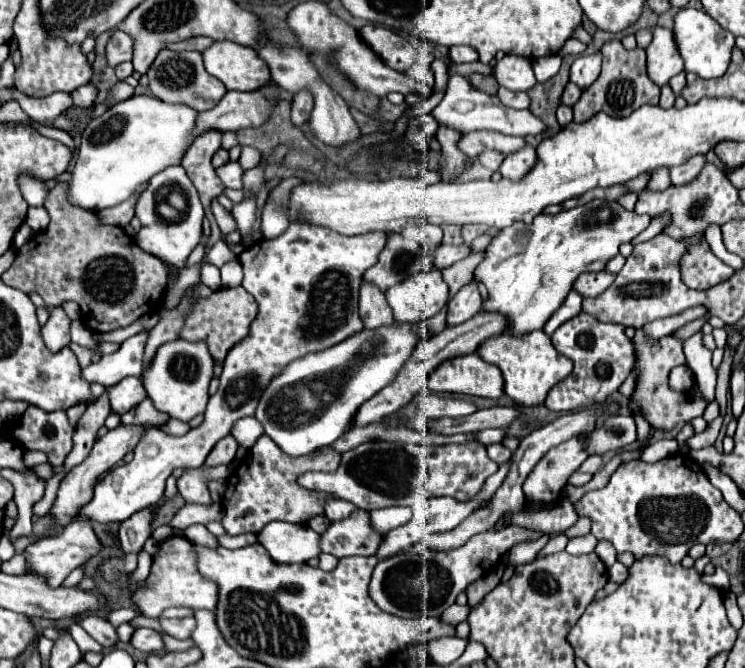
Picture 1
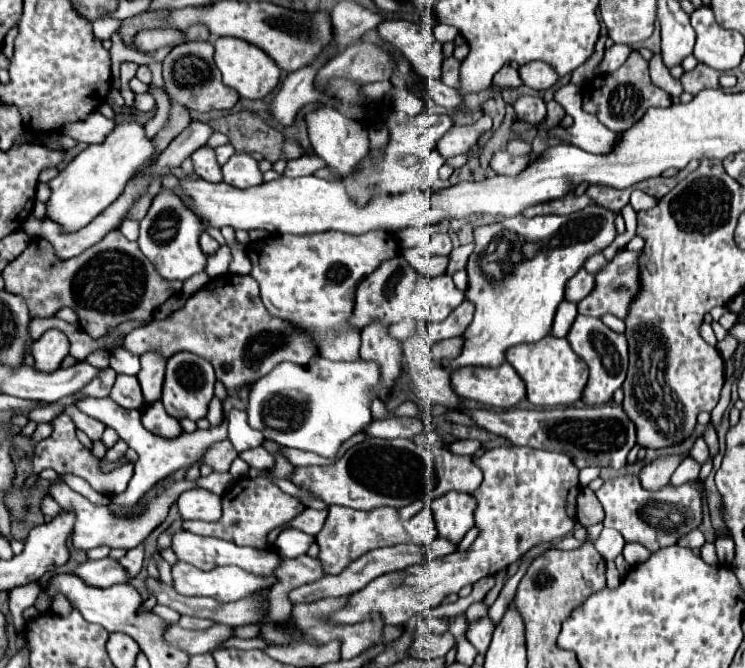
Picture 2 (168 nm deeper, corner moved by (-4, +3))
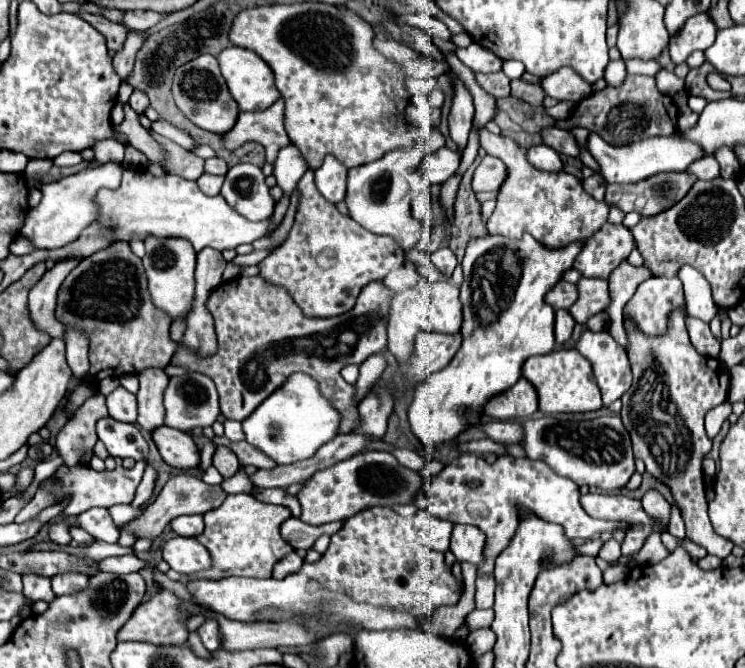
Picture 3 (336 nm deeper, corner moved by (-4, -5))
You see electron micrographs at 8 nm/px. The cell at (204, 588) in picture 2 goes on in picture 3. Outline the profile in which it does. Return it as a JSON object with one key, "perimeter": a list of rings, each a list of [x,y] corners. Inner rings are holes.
{"perimeter":[[[371,507],[369,511],[361,511],[343,521],[343,527],[331,535],[331,543],[327,551],[321,555],[317,563],[305,563],[301,571],[287,575],[285,579],[243,579],[243,577],[225,577],[225,579],[193,579],[187,583],[187,591],[193,599],[229,619],[237,621],[255,621],[257,613],[267,607],[279,607],[283,611],[293,611],[285,619],[299,619],[305,615],[313,615],[317,611],[333,611],[337,621],[347,619],[363,629],[421,629],[421,619],[429,617],[431,611],[439,605],[455,605],[459,601],[459,585],[451,571],[443,563],[443,555],[417,547],[405,541],[403,535],[403,517],[397,515],[389,507]]]}

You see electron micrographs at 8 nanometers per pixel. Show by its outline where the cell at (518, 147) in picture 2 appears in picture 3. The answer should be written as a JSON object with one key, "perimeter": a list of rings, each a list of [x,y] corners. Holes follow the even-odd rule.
{"perimeter":[[[533,145],[527,149],[527,161],[533,163],[533,167],[537,169],[545,169],[545,171],[559,171],[561,169],[561,159],[559,153],[553,151],[547,145]]]}

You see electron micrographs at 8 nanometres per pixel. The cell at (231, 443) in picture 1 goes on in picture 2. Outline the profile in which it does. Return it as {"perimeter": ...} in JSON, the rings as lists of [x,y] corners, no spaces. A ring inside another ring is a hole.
{"perimeter":[[[223,439],[221,443],[215,443],[213,447],[209,447],[209,451],[203,455],[203,463],[211,465],[213,471],[229,471],[233,459],[237,457],[239,453],[233,449],[233,445],[229,443],[229,439]]]}

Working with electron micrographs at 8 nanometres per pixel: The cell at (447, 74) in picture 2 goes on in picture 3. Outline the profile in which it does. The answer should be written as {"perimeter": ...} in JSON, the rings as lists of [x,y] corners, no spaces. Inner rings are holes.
{"perimeter":[[[499,71],[499,73],[475,73],[475,81],[479,83],[479,87],[483,87],[495,99],[505,97],[509,93],[509,79],[505,77],[503,71]]]}

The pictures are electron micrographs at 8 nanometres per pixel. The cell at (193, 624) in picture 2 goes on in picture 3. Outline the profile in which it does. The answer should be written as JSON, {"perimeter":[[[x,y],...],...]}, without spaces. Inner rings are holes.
{"perimeter":[[[207,619],[199,629],[197,629],[203,645],[209,649],[209,651],[215,651],[219,647],[219,627],[217,627],[217,621],[213,619]]]}

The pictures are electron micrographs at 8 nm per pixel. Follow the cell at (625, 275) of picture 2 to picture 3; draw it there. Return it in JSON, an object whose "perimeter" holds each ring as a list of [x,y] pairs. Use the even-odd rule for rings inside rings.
{"perimeter":[[[581,277],[577,287],[579,287],[579,299],[569,309],[569,313],[573,315],[573,319],[577,323],[583,325],[593,315],[607,311],[609,303],[611,303],[611,295],[609,295],[607,281],[595,279],[595,277]]]}

